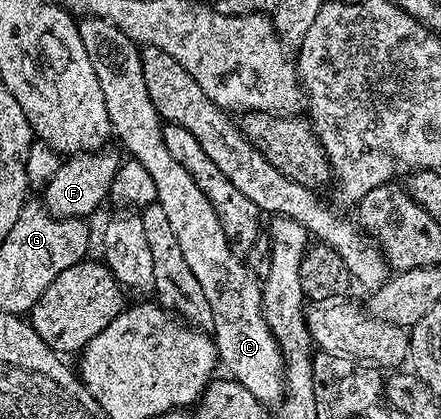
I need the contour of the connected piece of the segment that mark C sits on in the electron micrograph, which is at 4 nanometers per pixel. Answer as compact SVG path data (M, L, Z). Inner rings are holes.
M83 16L78 19L78 24L85 52L89 52L97 84L101 84L101 93L105 96L105 112L109 112L112 135L116 139L119 137L120 144L128 150L126 153L144 165L152 177L157 188L155 202L165 211L177 236L181 256L185 256L185 264L189 264L193 276L197 276L197 284L201 284L205 300L209 300L210 329L222 369L227 369L224 371L230 377L249 388L259 402L282 403L285 397L283 354L269 324L265 324L260 279L231 249L225 228L221 228L221 220L209 196L197 188L197 180L185 172L183 165L169 156L163 139L164 123L153 108L153 100L149 100L149 91L145 88L140 47L125 36L117 24L109 24L109 20Z

